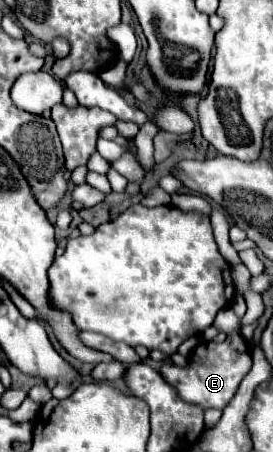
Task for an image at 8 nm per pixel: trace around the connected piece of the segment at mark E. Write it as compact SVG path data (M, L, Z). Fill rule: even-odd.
M240 332L228 334L228 338L222 344L216 342L202 342L190 356L190 362L186 368L180 368L176 364L164 364L160 374L178 390L180 398L190 404L200 404L202 408L224 408L232 396L236 394L242 378L248 374L252 366L250 352L246 348L246 342L242 340Z

